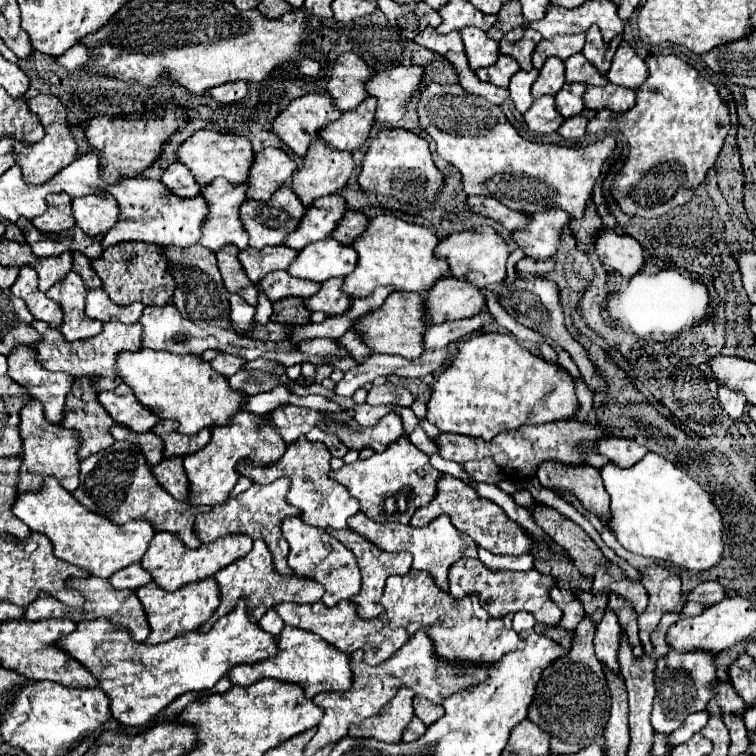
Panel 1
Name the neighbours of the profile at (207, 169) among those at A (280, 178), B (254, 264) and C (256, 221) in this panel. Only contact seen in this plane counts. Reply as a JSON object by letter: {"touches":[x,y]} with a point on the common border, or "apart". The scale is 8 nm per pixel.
{"A":{"touches":[249,168]},"B":"apart","C":"apart"}

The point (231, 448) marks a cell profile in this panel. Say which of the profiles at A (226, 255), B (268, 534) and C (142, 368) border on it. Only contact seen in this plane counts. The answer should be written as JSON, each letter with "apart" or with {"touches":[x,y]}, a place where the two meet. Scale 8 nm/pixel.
{"A":"apart","B":{"touches":[220,504]},"C":{"touches":[226,422]}}

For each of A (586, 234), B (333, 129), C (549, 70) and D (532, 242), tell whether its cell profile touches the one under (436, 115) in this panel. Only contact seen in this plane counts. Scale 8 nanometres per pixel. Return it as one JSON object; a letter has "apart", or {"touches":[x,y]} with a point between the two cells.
{"A":{"touches":[583,210]},"B":"apart","C":"apart","D":{"touches":[548,207]}}

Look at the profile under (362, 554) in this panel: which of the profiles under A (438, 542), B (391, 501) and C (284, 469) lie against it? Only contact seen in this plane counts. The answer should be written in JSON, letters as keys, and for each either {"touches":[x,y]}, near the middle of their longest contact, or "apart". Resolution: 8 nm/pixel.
{"A":{"touches":[380,548]},"B":"apart","C":{"touches":[335,529]}}

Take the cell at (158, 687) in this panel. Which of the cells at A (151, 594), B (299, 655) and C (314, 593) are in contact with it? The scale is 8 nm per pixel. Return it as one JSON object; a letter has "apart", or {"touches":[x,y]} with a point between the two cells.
{"A":{"touches":[171,639]},"B":{"touches":[272,654]},"C":{"touches":[234,608]}}

